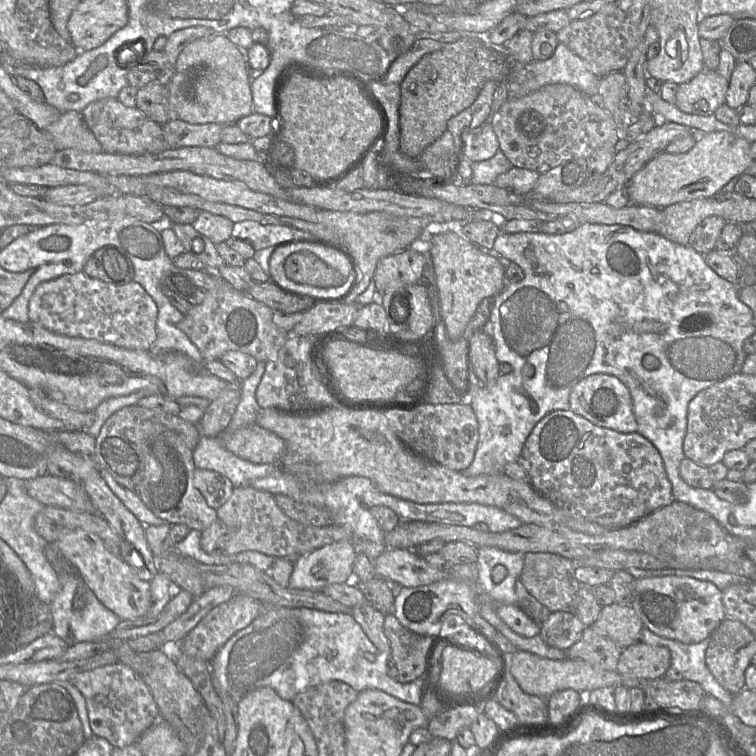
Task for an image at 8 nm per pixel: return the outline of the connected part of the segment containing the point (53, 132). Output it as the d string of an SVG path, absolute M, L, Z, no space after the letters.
M74 110L62 113L45 132L57 150L72 148L96 154L103 152L101 144L85 124L82 113Z

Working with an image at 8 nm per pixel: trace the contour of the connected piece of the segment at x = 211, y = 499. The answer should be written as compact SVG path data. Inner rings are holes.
M196 468L194 485L207 504L216 511L223 506L234 491L232 482L225 476L210 470Z

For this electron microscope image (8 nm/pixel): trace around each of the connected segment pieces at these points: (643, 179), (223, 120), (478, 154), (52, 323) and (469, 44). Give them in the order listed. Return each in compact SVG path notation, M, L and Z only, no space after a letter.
M726 131L705 133L696 139L696 144L688 152L670 154L666 151L654 157L642 169L633 175L628 183L628 195L630 204L665 208L669 205L712 197L733 178L745 173L754 162L750 156L750 143L742 137L737 137Z
M216 34L197 39L187 44L180 52L174 72L189 72L198 69L190 94L183 92L183 104L178 104L178 118L192 124L235 124L253 112L250 89L250 72L244 53L225 34Z
M490 122L463 132L461 142L464 147L464 156L471 164L490 159L500 149Z
M83 270L40 283L28 305L29 321L49 331L140 351L148 351L157 339L157 316L155 301L140 284L113 285L91 278Z
M463 37L462 39L445 44L445 46L423 56L407 73L400 84L400 149L411 159L419 158L422 153L447 130L448 121L471 107L480 93L483 85L493 80L501 83L507 80L501 59L489 47L486 37Z

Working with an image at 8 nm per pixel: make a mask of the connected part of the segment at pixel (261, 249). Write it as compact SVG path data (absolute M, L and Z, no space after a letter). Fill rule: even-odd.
M241 221L234 224L231 236L251 243L256 250L253 259L269 274L269 259L278 243L297 239L312 240L312 234L285 225L264 225L255 221Z

